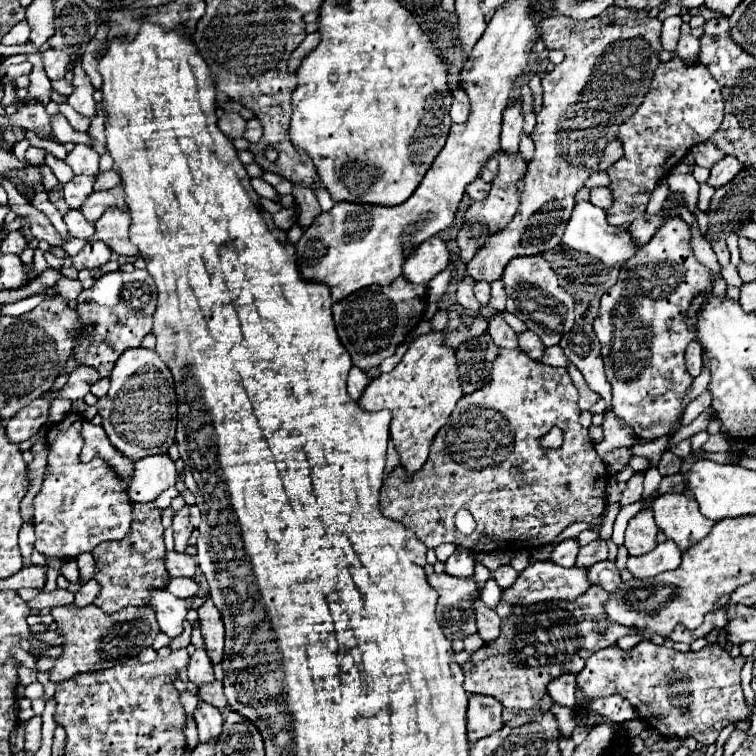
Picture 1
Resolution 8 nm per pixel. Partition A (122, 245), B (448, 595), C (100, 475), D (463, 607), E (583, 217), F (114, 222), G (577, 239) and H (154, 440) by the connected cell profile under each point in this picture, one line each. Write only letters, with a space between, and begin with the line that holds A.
A F
B D
C
E G
H

